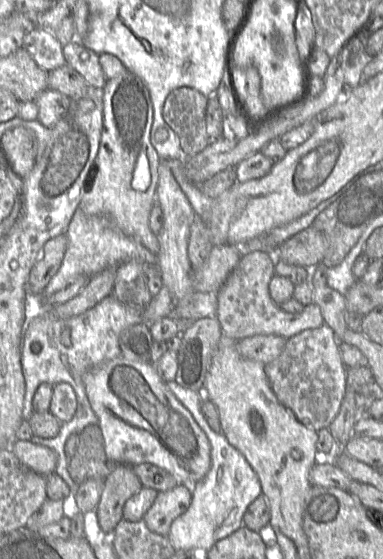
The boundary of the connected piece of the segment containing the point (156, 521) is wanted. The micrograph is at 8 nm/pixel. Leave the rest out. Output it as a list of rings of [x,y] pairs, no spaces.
[[[177,485],[173,489],[159,492],[142,519],[150,531],[167,537],[172,522],[187,511],[191,501],[192,487]]]

